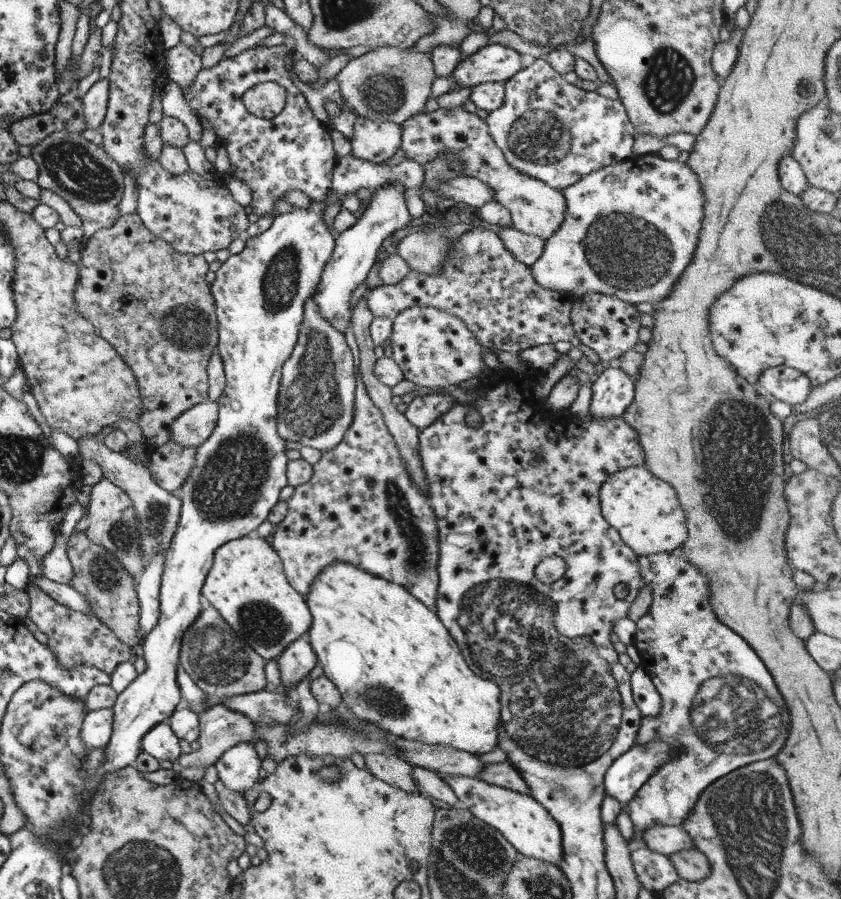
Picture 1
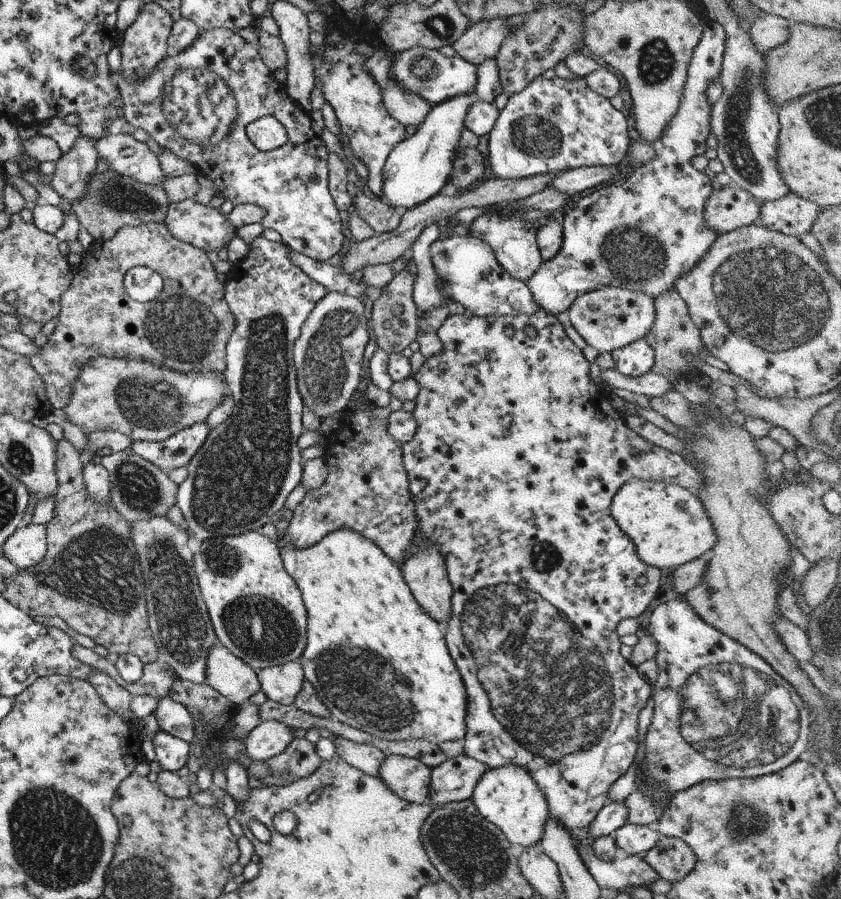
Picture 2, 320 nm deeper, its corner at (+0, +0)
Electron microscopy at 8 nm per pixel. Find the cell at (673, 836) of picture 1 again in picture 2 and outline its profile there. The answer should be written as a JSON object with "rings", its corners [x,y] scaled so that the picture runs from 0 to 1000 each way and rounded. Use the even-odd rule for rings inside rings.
{"rings":[[[743,915],[727,928],[731,941],[747,951],[763,951],[780,938],[782,925],[775,919]]]}

